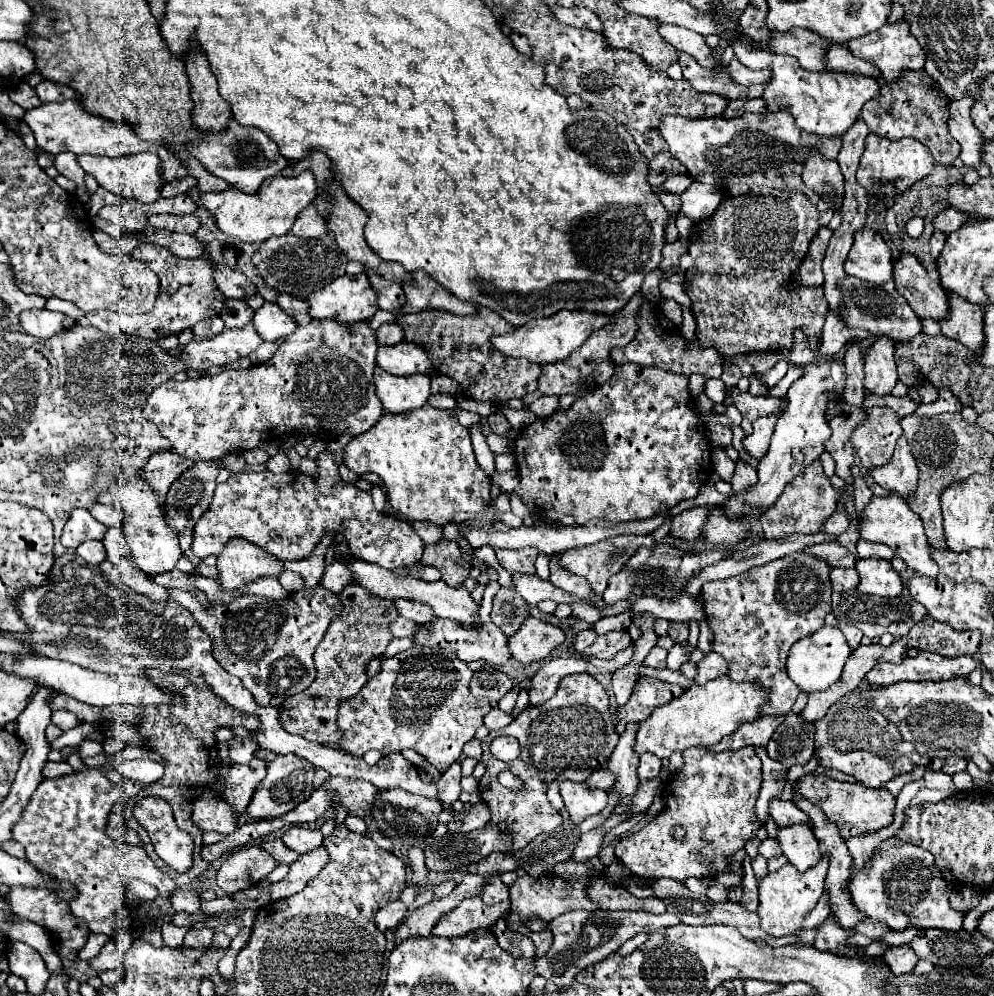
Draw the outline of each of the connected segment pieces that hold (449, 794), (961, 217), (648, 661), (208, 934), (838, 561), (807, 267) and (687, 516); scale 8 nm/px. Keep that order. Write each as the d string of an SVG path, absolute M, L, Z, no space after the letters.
M455 761L439 779L437 783L437 791L439 791L439 801L443 803L443 811L439 815L439 821L442 824L451 823L455 821L453 817L453 803L459 799L459 793L461 793L461 765L459 761Z
M947 207L945 211L941 211L937 217L935 217L935 227L941 229L943 233L951 233L951 231L957 231L963 223L967 223L969 219L973 219L975 215L965 215L963 211L957 211L955 207Z
M653 647L651 653L645 657L645 665L647 667L655 667L655 669L663 669L665 667L665 659L667 659L667 651L661 647Z
M207 927L201 929L191 929L191 935L185 935L183 939L183 947L191 947L191 949L207 949L211 945L213 939L213 931Z
M837 541L805 547L803 553L813 555L817 559L823 559L831 567L855 567L855 563L857 563L857 559L853 559L853 555L849 555L849 551L845 551L845 547L837 545Z
M821 227L817 231L817 235L813 237L813 241L809 245L809 251L807 251L805 259L801 261L799 269L793 275L793 285L799 285L799 287L819 287L819 285L823 285L821 261L825 257L831 233L833 231L829 227Z
M693 507L693 509L687 509L679 515L675 515L671 521L669 535L677 537L677 539L685 539L685 541L697 539L697 531L701 529L701 523L705 523L709 509L711 507Z

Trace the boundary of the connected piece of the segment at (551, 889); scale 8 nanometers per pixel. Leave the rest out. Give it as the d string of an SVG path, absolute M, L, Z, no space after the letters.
M523 875L523 877L517 877L513 885L509 885L509 891L511 891L511 909L509 909L509 915L505 915L505 921L507 921L507 927L509 929L515 929L523 935L527 935L533 945L535 945L535 955L541 957L545 955L545 951L549 951L551 947L551 941L553 941L553 935L549 929L543 929L543 931L531 931L525 923L531 919L531 917L537 917L541 919L543 923L551 923L555 917L563 915L565 911L573 911L573 909L587 909L587 911L593 911L597 909L599 905L593 903L589 897L587 897L587 887L591 885L591 879L577 879L577 881L565 881L561 877L553 877L553 875L543 875L539 879L533 879L529 875Z

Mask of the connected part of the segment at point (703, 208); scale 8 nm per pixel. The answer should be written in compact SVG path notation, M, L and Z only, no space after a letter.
M693 181L683 193L681 211L693 221L705 219L705 215L711 215L717 209L717 203L721 203L721 199L723 199L723 191L717 185L705 185Z

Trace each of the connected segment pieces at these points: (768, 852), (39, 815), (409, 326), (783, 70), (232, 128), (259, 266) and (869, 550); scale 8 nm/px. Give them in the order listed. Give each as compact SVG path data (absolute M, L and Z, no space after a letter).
M765 839L765 841L761 841L761 845L759 845L759 853L763 855L763 857L767 857L767 859L771 859L771 857L779 857L781 855L781 849L779 849L779 843L775 841L775 839Z
M125 749L111 757L111 763L103 769L85 769L81 773L71 773L57 779L43 779L43 783L31 795L25 811L21 813L21 819L11 829L13 839L25 847L27 859L39 871L45 871L47 875L61 881L71 881L77 887L79 895L69 903L73 915L83 919L91 933L105 933L111 937L103 945L101 953L89 961L89 965L99 973L119 969L123 965L123 957L115 943L115 909L125 897L125 885L129 879L143 879L165 895L175 889L175 881L155 867L143 847L119 845L105 833L113 805L125 802L121 789L117 789L107 779L105 771L123 759Z
M479 307L477 315L453 315L447 311L421 311L415 315L399 315L397 323L405 331L405 339L425 347L437 373L459 381L461 389L477 401L491 401L501 405L507 399L521 399L525 393L537 389L537 375L541 365L527 359L509 359L491 345L491 337L513 333L515 327L501 319L495 311Z
M731 43L735 57L749 69L771 69L773 76L765 85L763 99L769 111L789 111L797 127L815 135L843 135L859 117L861 107L879 91L879 83L873 77L855 73L821 71L811 73L802 69L795 57L775 54L771 51L749 51L745 43Z
M231 119L229 123L229 131L225 131L225 135L205 135L201 143L197 143L197 147L189 147L193 151L193 155L203 163L203 167L225 179L227 183L231 183L235 189L245 191L245 193L257 193L257 189L261 187L261 183L269 177L279 175L289 163L279 155L277 145L259 129L255 127L241 127L239 123L235 123L235 119Z
M281 235L267 239L259 245L253 255L253 265L257 273L263 277L267 287L275 289L277 293L289 293L297 299L307 299L313 291L325 287L327 283L335 281L337 277L345 275L347 259L341 255L333 235L325 235L319 239L301 239L295 235Z
M859 539L857 551L859 551L859 557L881 557L881 559L887 559L887 561L891 561L895 557L893 551L889 551L889 547L881 545L881 543L871 543L871 541L865 541L865 539Z

